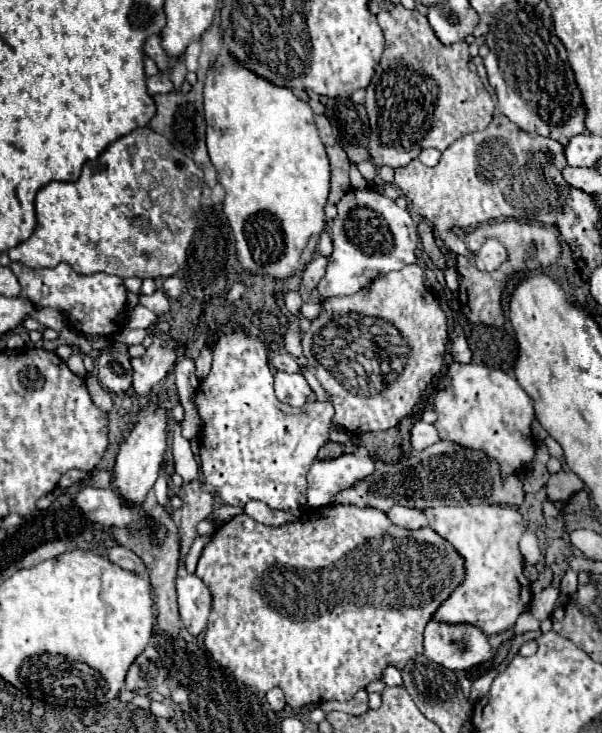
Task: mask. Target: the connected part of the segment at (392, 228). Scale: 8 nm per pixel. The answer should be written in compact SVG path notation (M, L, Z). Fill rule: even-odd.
M350 189L336 203L336 209L338 215L330 227L334 251L330 255L326 275L316 287L320 297L354 295L358 289L374 281L374 277L380 277L390 271L400 271L402 267L416 261L416 225L410 213L406 209L400 209L392 199L372 189Z

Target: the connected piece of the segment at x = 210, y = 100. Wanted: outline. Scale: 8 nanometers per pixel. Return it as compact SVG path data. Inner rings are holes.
M228 57L228 61L224 63L224 67L218 71L216 67L208 69L206 75L206 83L204 83L204 117L206 117L206 145L208 145L208 153L212 159L212 165L218 171L218 181L224 185L226 189L226 199L224 199L224 213L230 221L234 239L236 239L236 249L238 249L238 259L242 263L242 267L250 273L262 273L274 279L288 279L294 273L300 273L304 269L304 265L312 259L314 251L316 251L316 243L320 239L320 233L326 227L326 215L324 215L324 205L328 199L330 191L330 165L329 159L322 145L320 137L318 137L318 129L314 123L314 113L312 107L308 103L304 103L302 99L298 99L292 89L288 87L278 87L274 83L270 83L268 79L256 75L252 69L248 69L244 63L240 63L234 57Z

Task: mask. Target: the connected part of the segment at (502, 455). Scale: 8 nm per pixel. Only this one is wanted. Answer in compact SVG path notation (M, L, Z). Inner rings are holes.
M454 363L448 369L446 387L436 393L434 411L438 413L434 427L438 429L440 439L454 441L462 447L478 447L484 453L490 453L506 475L516 473L516 469L522 471L530 467L536 449L530 431L534 407L532 399L512 375L486 365Z

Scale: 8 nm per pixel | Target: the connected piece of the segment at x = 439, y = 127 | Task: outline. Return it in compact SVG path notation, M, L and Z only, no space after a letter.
M396 5L392 11L382 11L382 13L378 13L378 23L380 23L380 27L382 27L382 31L384 31L384 37L386 37L386 49L384 49L384 55L382 55L382 61L380 61L380 69L378 69L378 73L372 77L372 83L370 83L368 89L366 89L366 103L364 103L364 105L366 105L366 111L368 111L368 119L370 119L370 129L372 129L368 149L370 149L370 155L372 155L374 165L378 165L378 167L388 165L388 167L394 167L394 169L396 169L396 167L404 167L404 165L408 165L412 159L416 159L422 149L434 147L434 149L438 149L438 151L444 151L444 149L448 149L456 139L460 139L462 135L472 133L472 131L480 131L480 129L484 129L484 127L492 121L494 101L492 101L490 93L484 89L484 83L480 81L478 73L472 73L472 71L468 69L470 55L468 55L468 43L466 43L466 41L454 43L454 45L450 45L450 47L442 45L442 43L434 37L434 31L430 29L428 19L426 19L424 15L420 15L416 9L410 11L410 9L402 7L402 5Z

